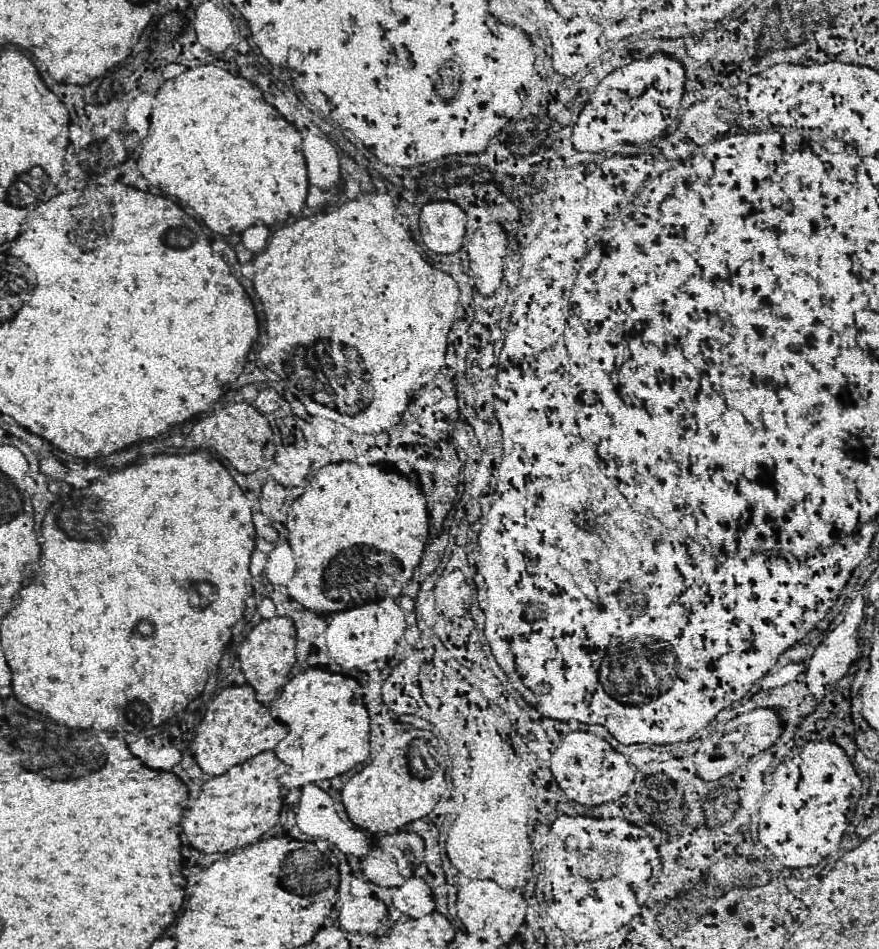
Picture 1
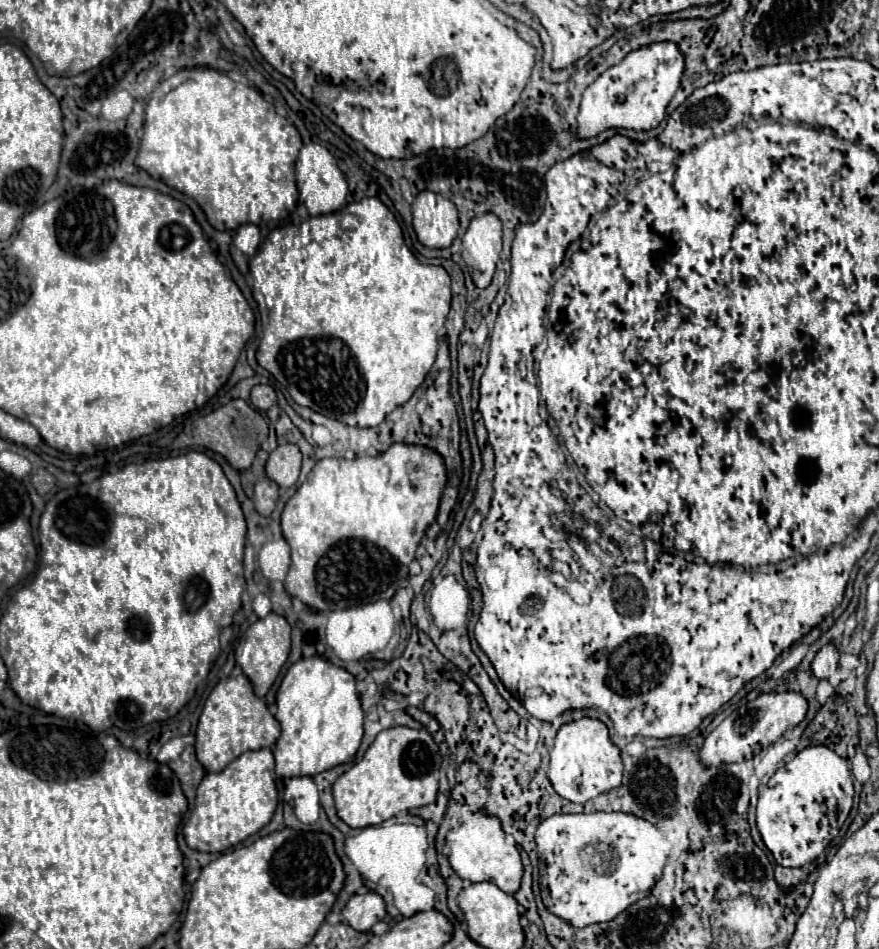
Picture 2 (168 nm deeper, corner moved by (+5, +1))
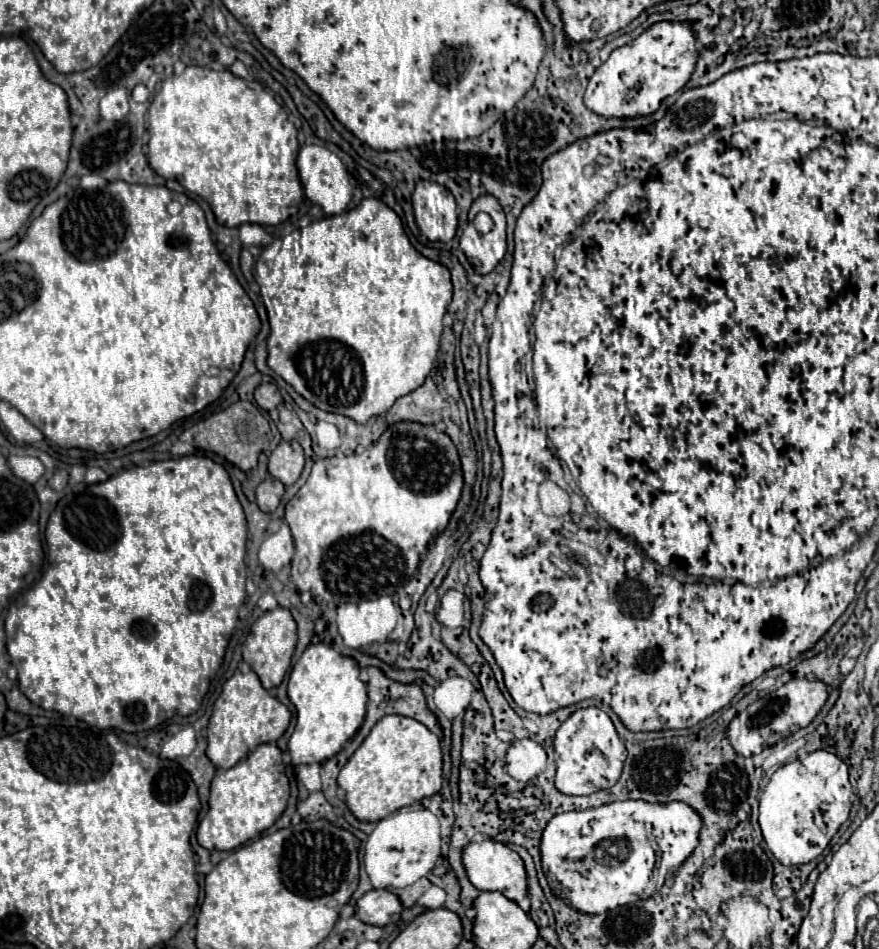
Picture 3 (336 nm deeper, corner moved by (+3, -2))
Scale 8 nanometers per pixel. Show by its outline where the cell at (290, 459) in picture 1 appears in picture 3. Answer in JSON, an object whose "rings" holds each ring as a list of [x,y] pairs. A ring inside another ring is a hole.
{"rings":[[[280,441],[268,459],[268,471],[284,485],[296,483],[304,469],[304,451],[298,441]]]}

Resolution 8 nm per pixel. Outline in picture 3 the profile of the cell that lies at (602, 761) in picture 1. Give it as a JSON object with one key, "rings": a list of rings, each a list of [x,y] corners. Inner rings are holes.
{"rings":[[[598,707],[574,711],[556,731],[556,789],[564,795],[590,795],[600,789],[610,789],[626,761],[626,747],[618,737],[612,719]]]}

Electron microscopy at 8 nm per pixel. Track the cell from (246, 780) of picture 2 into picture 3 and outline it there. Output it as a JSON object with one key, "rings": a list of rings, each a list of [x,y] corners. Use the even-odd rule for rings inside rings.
{"rings":[[[262,743],[234,767],[218,771],[210,789],[210,809],[198,825],[196,839],[206,849],[236,849],[272,827],[274,821],[284,813],[288,797],[290,781],[282,763],[282,751],[272,743]]]}

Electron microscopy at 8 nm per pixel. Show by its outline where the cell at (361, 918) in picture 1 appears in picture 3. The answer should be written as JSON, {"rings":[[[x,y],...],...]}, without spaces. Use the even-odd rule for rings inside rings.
{"rings":[[[372,889],[362,895],[358,901],[358,919],[370,925],[386,925],[400,919],[402,903],[400,899],[386,889]]]}

